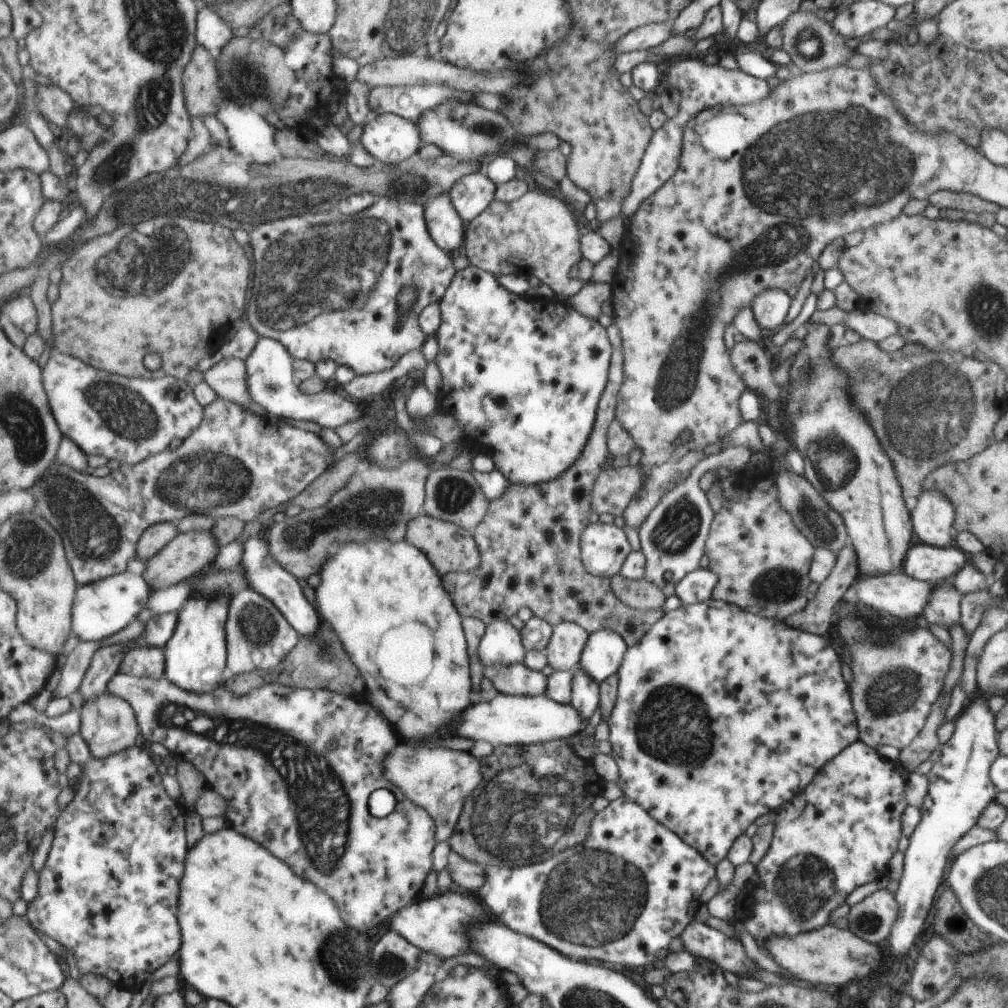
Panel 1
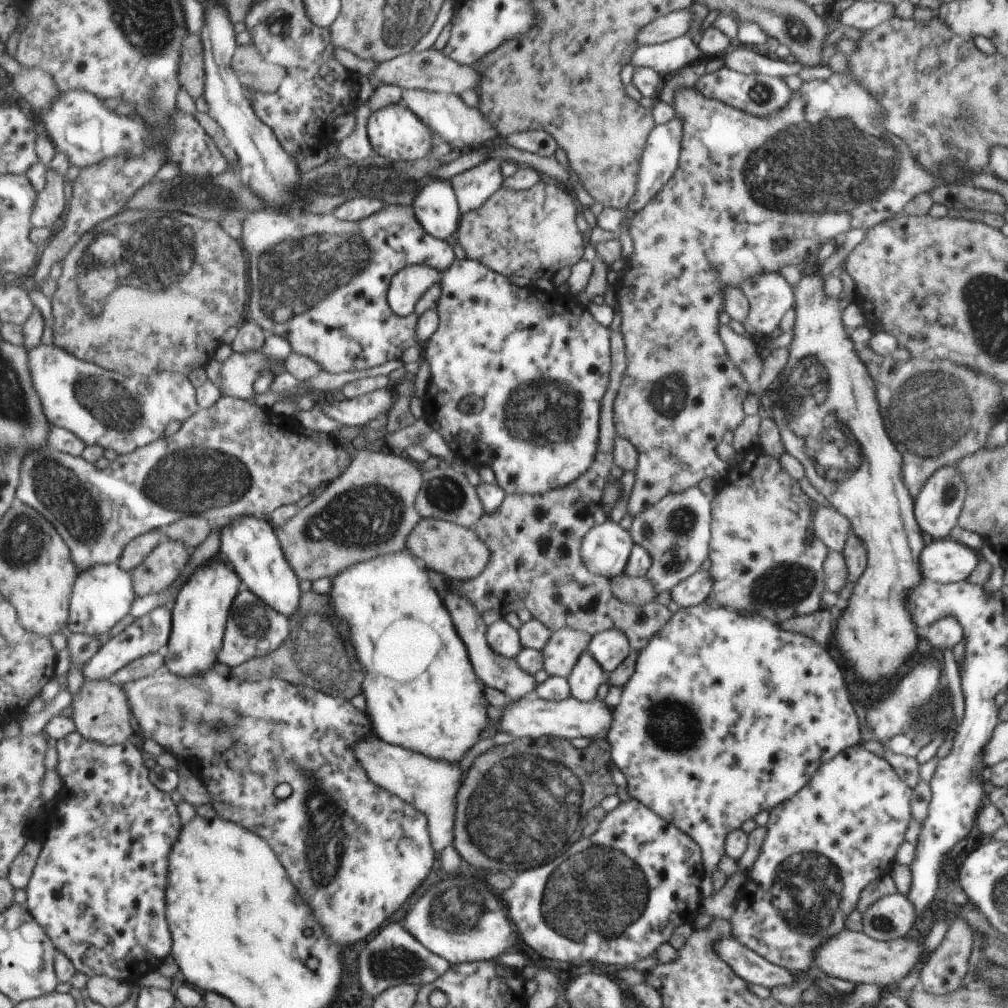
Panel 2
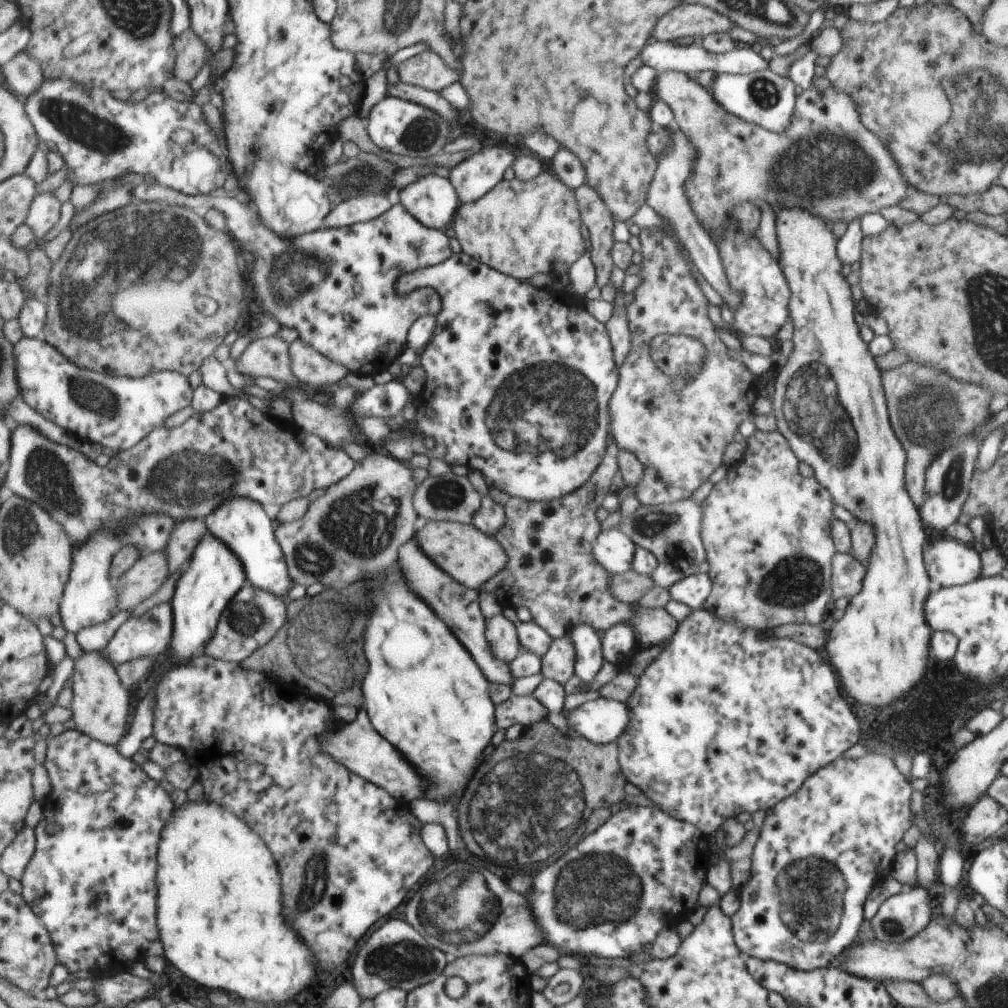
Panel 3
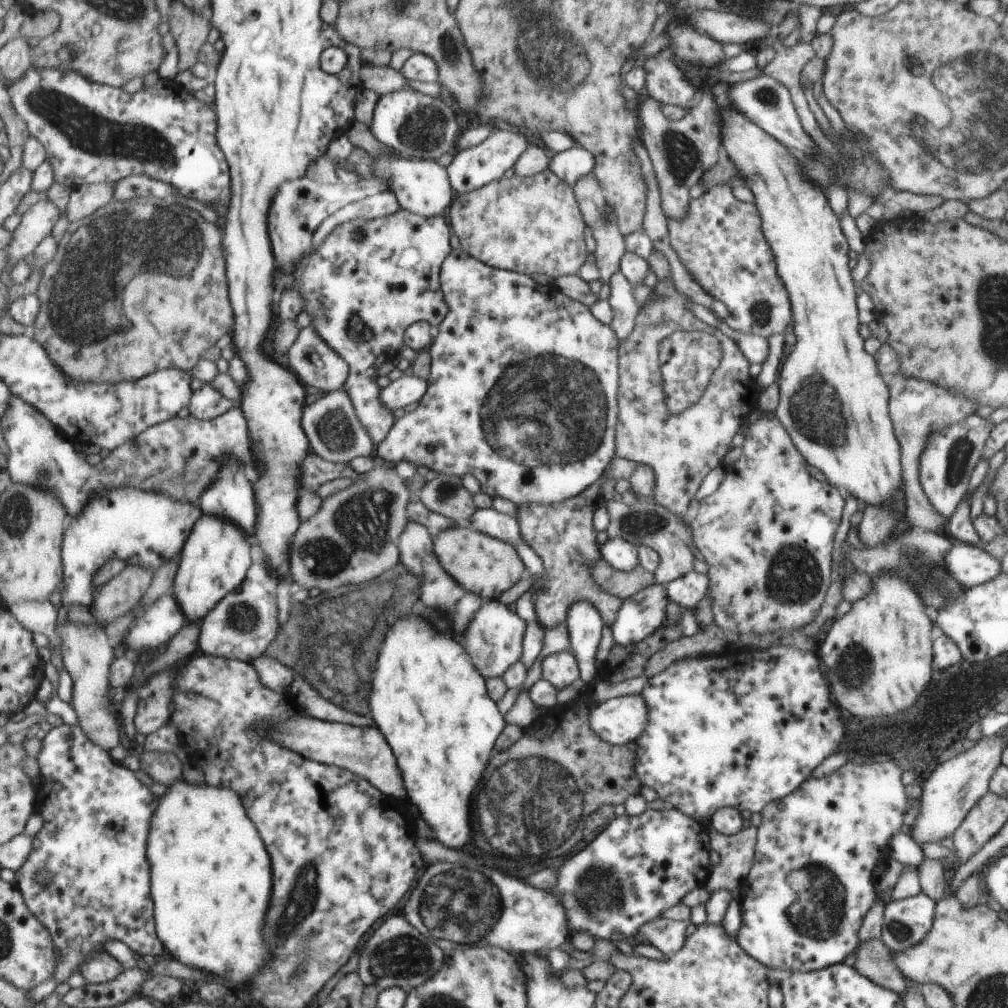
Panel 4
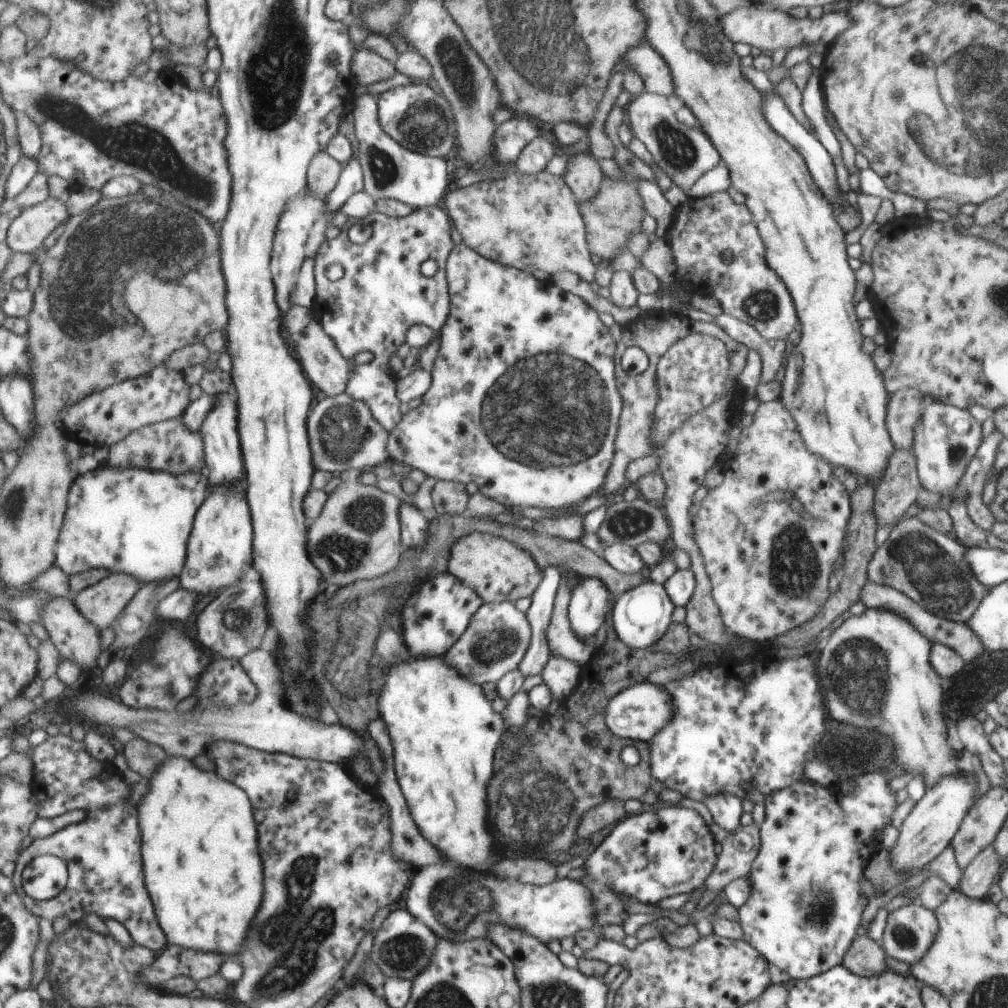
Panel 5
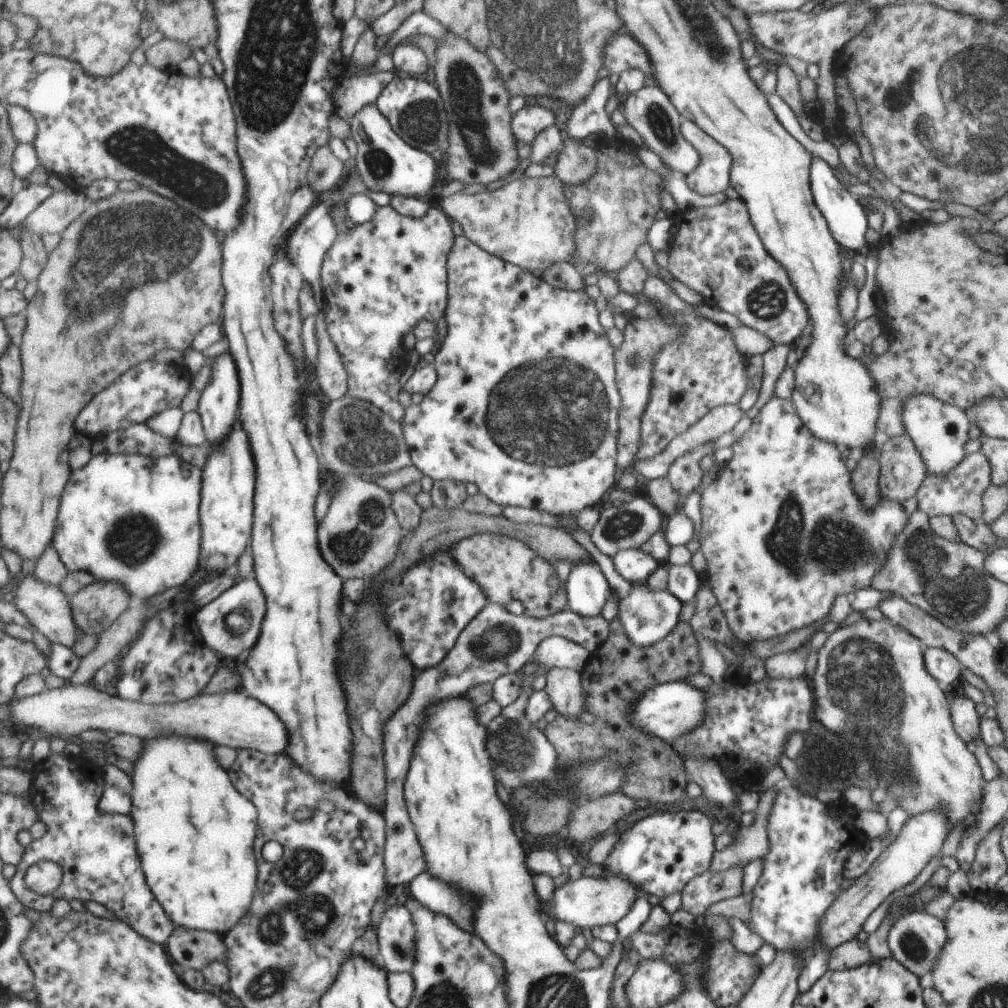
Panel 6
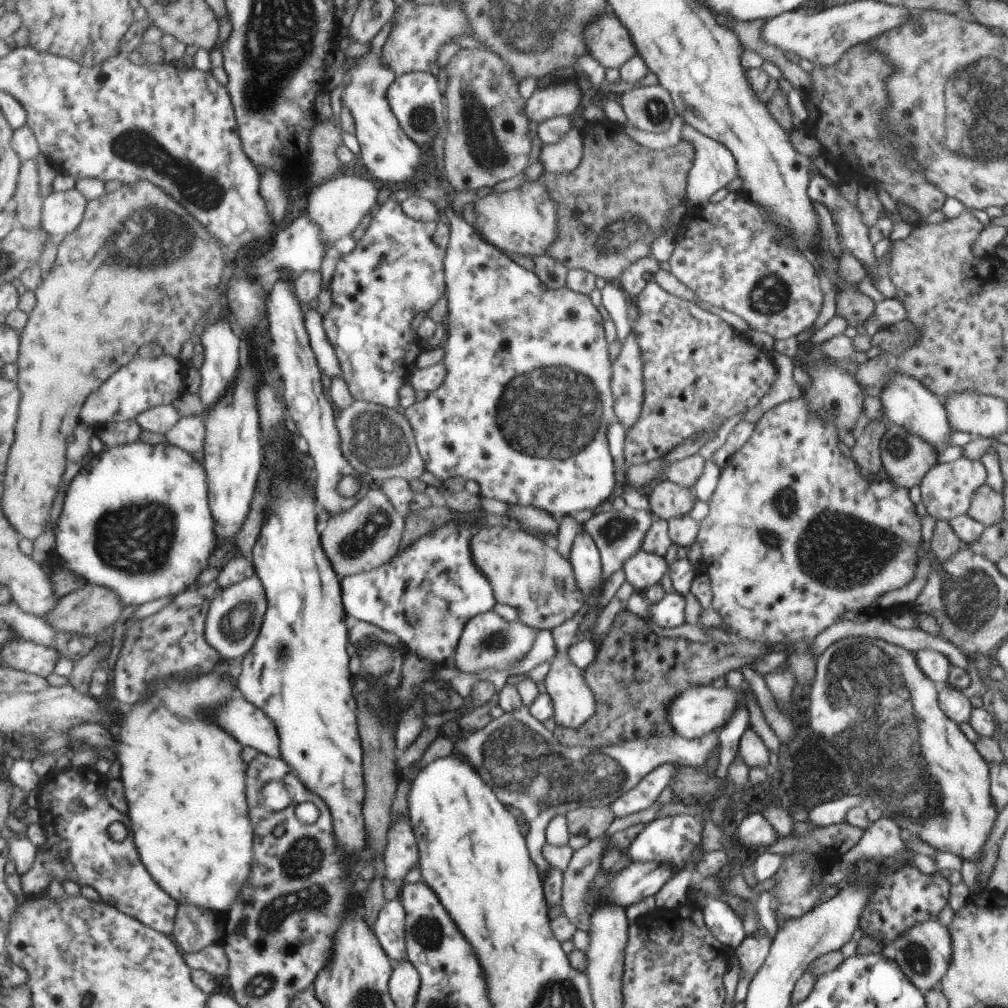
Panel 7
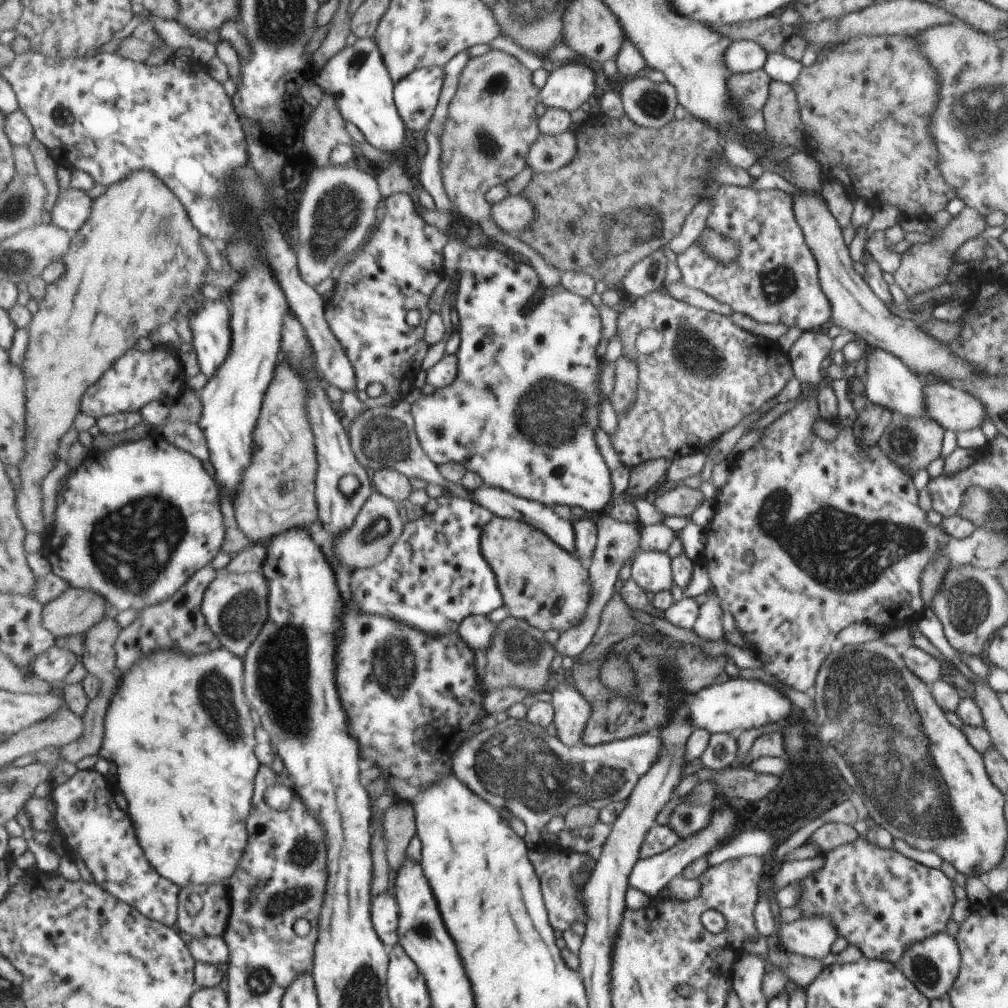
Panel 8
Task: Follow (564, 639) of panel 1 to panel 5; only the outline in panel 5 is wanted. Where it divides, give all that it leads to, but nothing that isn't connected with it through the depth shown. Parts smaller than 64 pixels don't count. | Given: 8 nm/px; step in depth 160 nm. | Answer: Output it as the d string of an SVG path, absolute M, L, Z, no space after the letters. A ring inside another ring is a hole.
M550 656L540 674L542 682L556 701L567 698L578 685L579 668L564 657Z

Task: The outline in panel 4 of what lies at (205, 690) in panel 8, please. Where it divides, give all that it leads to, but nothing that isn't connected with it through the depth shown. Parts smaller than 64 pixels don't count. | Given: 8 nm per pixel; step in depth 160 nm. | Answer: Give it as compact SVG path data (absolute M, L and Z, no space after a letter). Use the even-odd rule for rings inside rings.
M183 778L169 786L159 800L148 840L159 938L173 958L183 964L203 969L228 986L239 982L239 986L246 986L247 978L263 964L265 956L271 956L261 930L273 890L272 856L257 826L247 816L248 809L236 789L216 787L207 782L193 784Z

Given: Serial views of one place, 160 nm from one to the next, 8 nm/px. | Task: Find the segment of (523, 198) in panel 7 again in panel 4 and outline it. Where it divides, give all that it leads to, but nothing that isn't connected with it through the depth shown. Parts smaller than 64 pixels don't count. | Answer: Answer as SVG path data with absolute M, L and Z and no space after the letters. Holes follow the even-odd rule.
M548 168L529 178L521 178L517 174L514 174L510 178L501 177L499 180L493 180L493 182L481 188L476 188L474 191L460 195L457 194L450 208L450 225L460 240L461 248L466 250L471 256L482 260L485 264L493 265L500 269L519 271L529 276L531 274L546 274L554 279L561 275L577 275L581 265L586 261L587 252L585 252L585 242L583 242L584 218L581 218L582 212L580 211L579 202L575 202L576 198L573 198L573 193L571 188L569 188L569 184L561 180L560 177L555 176Z

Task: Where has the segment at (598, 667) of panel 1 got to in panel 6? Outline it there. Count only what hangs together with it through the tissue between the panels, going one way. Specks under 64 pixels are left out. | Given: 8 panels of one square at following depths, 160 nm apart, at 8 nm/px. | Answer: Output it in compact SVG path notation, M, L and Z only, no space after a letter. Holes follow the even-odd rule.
M637 584L626 597L617 601L618 609L615 617L620 621L625 636L639 647L660 641L679 622L679 608L682 602L667 590L654 591L646 584Z

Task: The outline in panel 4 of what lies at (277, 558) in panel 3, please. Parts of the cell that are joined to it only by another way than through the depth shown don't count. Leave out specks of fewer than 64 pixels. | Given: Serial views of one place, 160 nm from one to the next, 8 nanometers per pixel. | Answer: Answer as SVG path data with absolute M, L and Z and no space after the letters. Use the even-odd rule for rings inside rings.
M235 457L228 458L224 466L220 468L215 483L204 490L199 502L205 515L229 518L237 526L240 526L249 538L254 536L257 522L257 501L255 500L254 486L251 484L251 477L247 474L244 464Z

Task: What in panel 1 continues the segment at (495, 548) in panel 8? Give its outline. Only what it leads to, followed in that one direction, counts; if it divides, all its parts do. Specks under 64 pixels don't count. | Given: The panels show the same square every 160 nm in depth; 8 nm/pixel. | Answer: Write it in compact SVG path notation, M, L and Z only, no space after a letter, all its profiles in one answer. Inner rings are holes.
M421 514L408 524L405 540L427 554L441 576L449 573L465 574L467 571L475 571L482 563L480 545L477 544L476 537L469 530L463 529L451 521Z

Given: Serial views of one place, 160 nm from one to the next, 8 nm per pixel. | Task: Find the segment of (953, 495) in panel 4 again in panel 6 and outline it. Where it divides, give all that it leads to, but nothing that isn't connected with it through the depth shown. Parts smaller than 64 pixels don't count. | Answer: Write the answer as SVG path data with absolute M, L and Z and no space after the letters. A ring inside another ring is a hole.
M911 394L902 400L901 418L907 436L920 451L929 474L945 475L960 464L965 456L964 444L971 428L970 415L956 405L940 401L930 394Z

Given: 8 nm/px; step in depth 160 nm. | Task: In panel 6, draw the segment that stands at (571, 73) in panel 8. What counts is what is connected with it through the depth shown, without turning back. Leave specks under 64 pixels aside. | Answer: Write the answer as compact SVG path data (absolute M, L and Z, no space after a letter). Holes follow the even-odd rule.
M529 103L515 113L512 127L518 141L530 144L538 132L554 122L555 117L551 110Z

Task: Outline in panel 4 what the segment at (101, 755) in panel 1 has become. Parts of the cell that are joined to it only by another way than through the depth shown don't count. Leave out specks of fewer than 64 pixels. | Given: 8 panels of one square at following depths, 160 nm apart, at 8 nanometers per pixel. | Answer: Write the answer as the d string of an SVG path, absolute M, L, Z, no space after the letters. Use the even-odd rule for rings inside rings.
M66 621L57 628L62 640L61 655L64 667L74 680L74 699L72 707L76 711L79 725L87 736L101 748L111 752L121 744L121 726L117 716L109 710L111 696L107 690L111 687L111 666L115 658L114 644L98 623L81 624Z

